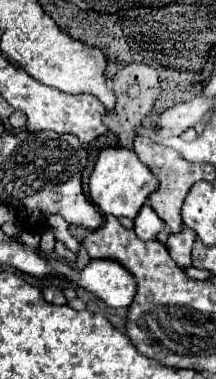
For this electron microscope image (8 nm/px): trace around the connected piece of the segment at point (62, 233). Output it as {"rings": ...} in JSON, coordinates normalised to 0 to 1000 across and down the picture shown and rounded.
{"rings":[[[236,567],[218,578],[218,599],[245,609],[255,631],[306,646],[324,662],[361,668],[380,646],[375,641],[352,639],[343,625],[324,620],[310,596],[306,583],[273,567]]]}

